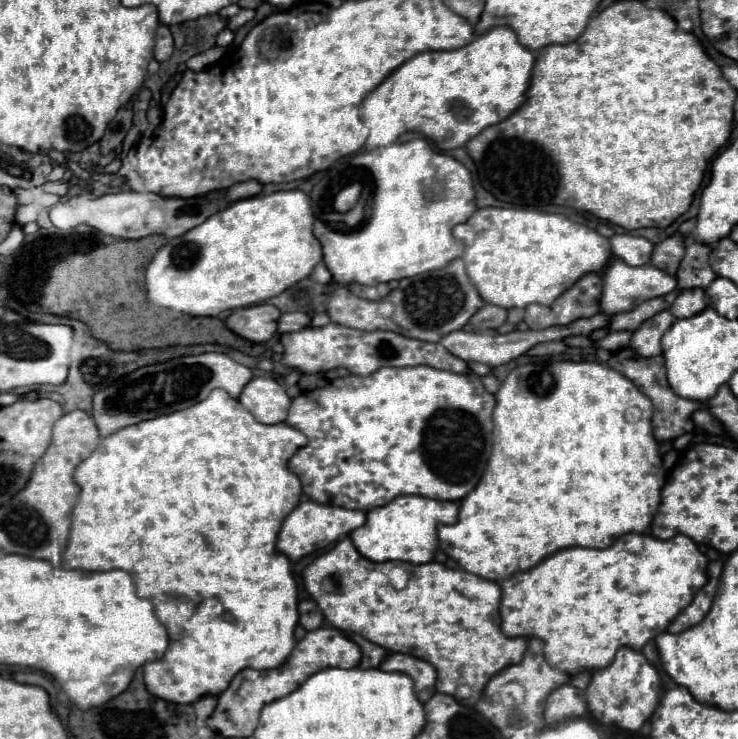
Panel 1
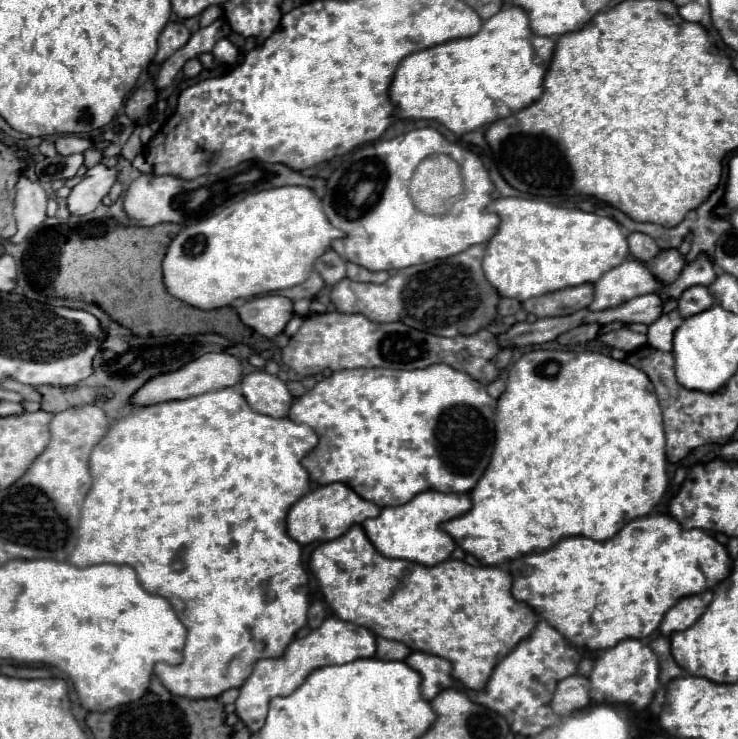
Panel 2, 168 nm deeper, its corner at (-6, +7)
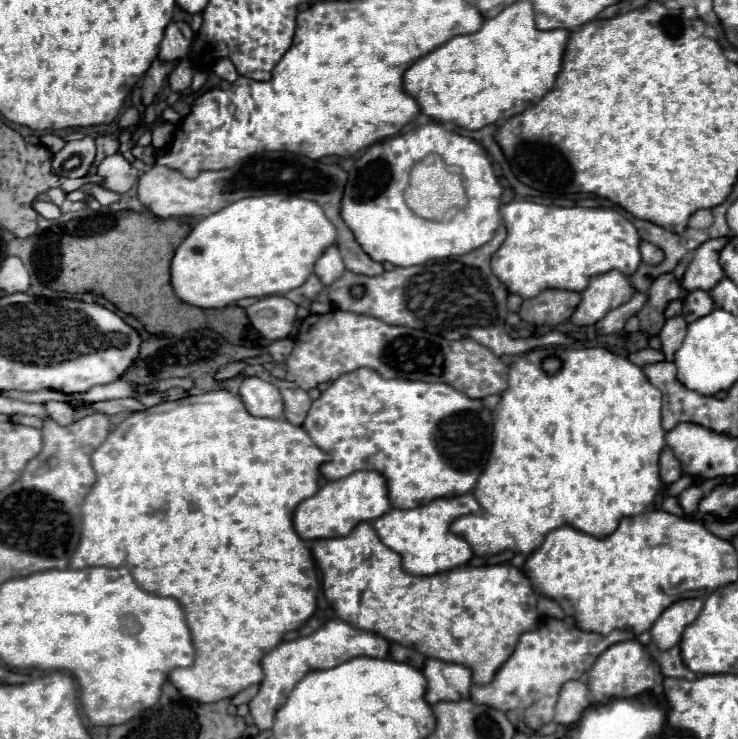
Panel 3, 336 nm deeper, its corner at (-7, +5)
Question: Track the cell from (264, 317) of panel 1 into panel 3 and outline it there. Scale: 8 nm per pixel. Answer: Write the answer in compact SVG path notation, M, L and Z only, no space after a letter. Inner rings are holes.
M270 295L250 305L246 309L246 315L262 337L276 341L288 337L292 323L296 319L296 309L298 305L292 303L290 299L280 295Z

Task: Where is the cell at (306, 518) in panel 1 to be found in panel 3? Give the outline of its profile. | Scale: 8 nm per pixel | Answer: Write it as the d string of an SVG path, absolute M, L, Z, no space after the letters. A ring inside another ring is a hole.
M356 471L344 479L328 481L318 489L316 495L304 499L294 513L294 529L304 541L332 539L348 535L358 523L374 521L390 509L388 487L380 473L376 471Z

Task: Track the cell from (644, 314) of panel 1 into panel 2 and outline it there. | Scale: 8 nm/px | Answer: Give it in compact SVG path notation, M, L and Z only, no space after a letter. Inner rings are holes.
M699 253L699 257L695 261L685 265L685 269L679 275L679 279L675 281L675 285L667 285L667 289L659 289L659 297L679 299L681 293L685 289L689 289L691 285L711 285L715 281L715 277L717 277L717 273L715 273L713 261L709 259L709 255Z

